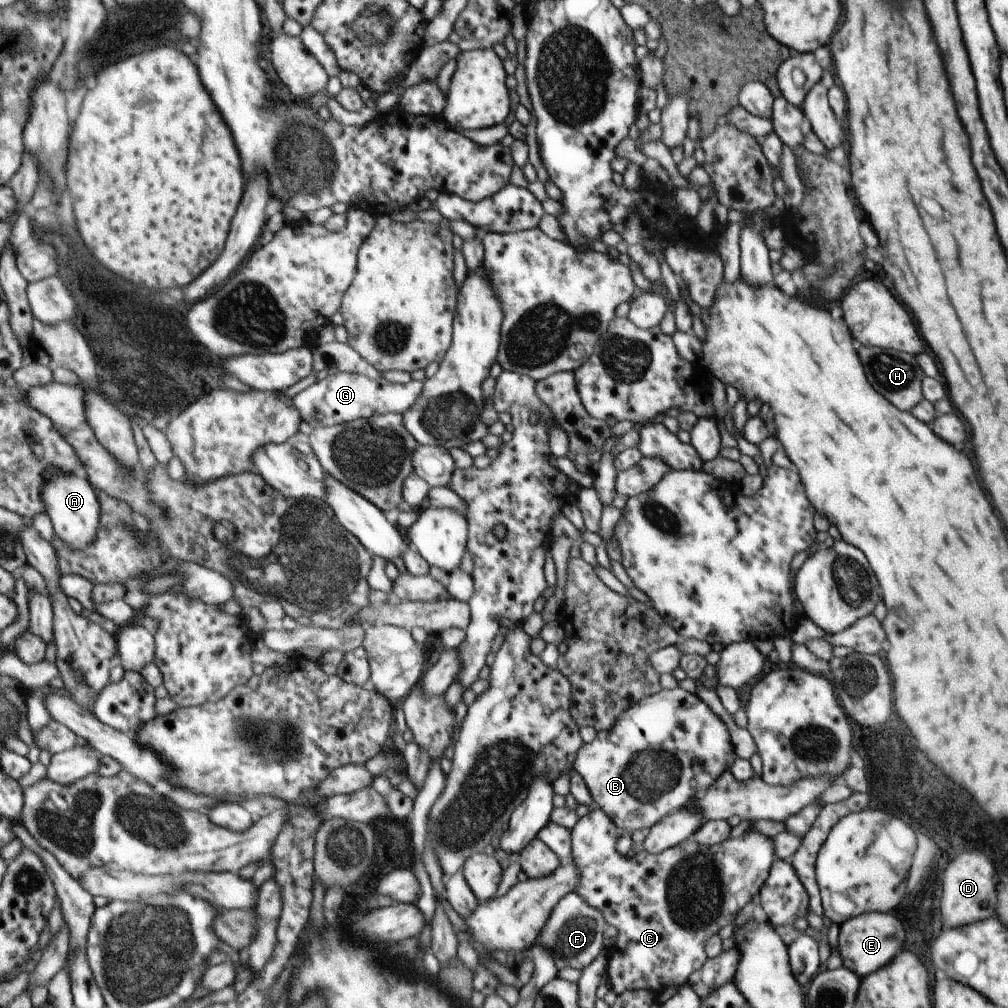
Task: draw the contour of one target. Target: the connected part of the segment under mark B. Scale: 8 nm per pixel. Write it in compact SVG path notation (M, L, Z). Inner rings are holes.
M677 686L646 696L629 708L609 731L596 731L595 738L579 750L573 768L583 779L592 802L610 817L619 831L631 834L634 830L648 829L703 795L734 764L733 751L727 724L695 693Z

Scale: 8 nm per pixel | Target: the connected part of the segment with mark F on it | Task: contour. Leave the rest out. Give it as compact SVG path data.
M573 892L567 894L553 908L549 920L542 927L541 934L538 935L538 944L541 945L551 957L556 969L572 968L581 970L587 967L599 954L601 954L601 940L603 940L603 930L607 926L602 912L592 907L583 896Z

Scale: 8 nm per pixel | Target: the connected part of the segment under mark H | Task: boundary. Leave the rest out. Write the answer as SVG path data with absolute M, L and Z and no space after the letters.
M853 340L853 348L859 354L861 366L865 370L865 378L873 388L879 388L879 392L883 392L883 396L887 396L887 400L891 400L891 404L895 404L895 408L909 412L919 400L921 400L921 378L923 378L922 370L917 366L913 356L907 356L903 352L895 352L895 350L883 350L883 348L875 347L865 348L861 344L857 344Z

